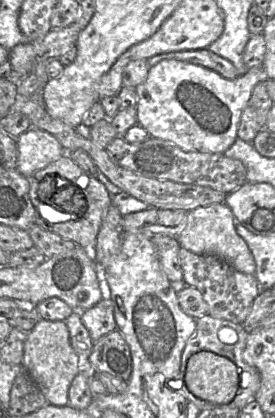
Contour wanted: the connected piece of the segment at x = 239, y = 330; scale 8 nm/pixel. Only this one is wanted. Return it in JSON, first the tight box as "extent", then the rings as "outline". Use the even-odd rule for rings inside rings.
{"extent":[178,314,255,381],"outline":[[[206,314],[196,319],[196,330],[187,341],[182,353],[178,379],[184,381],[189,358],[203,350],[224,356],[234,362],[240,371],[245,369],[255,373],[254,365],[249,365],[244,358],[248,332],[241,324],[220,319]]]}

